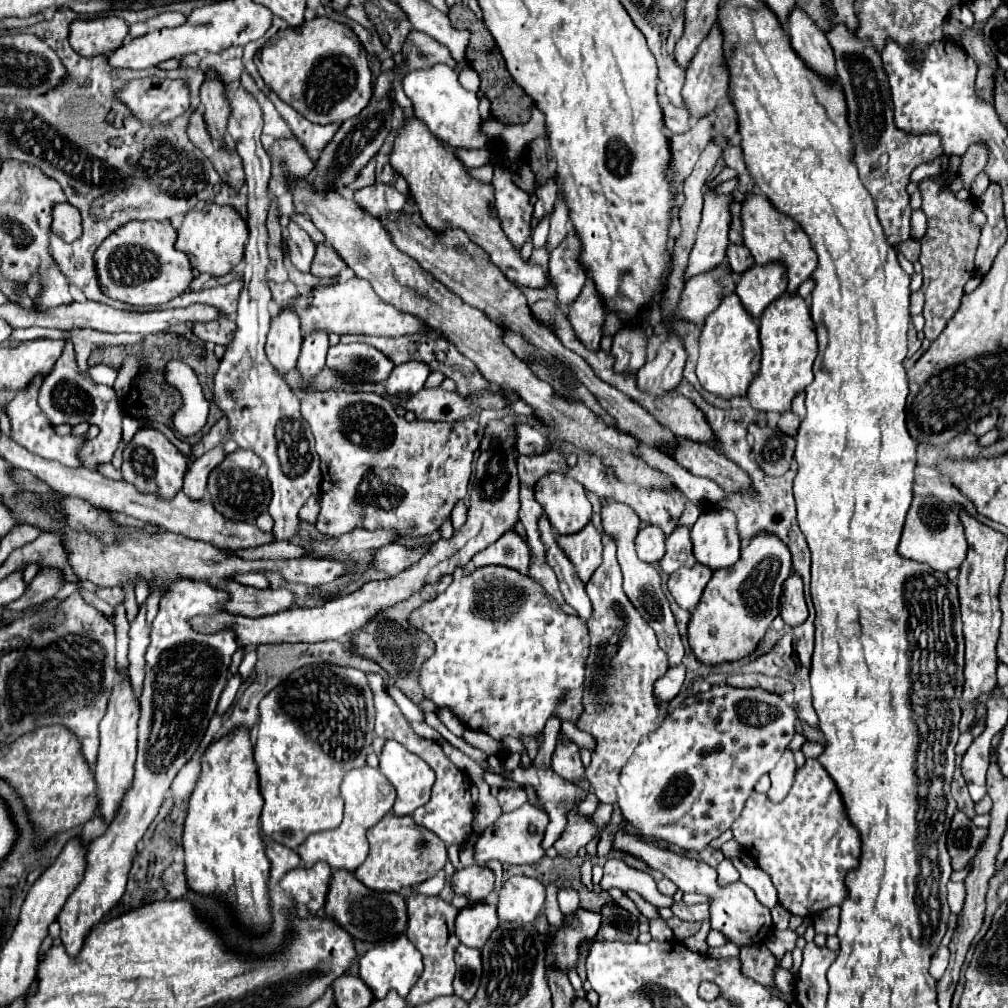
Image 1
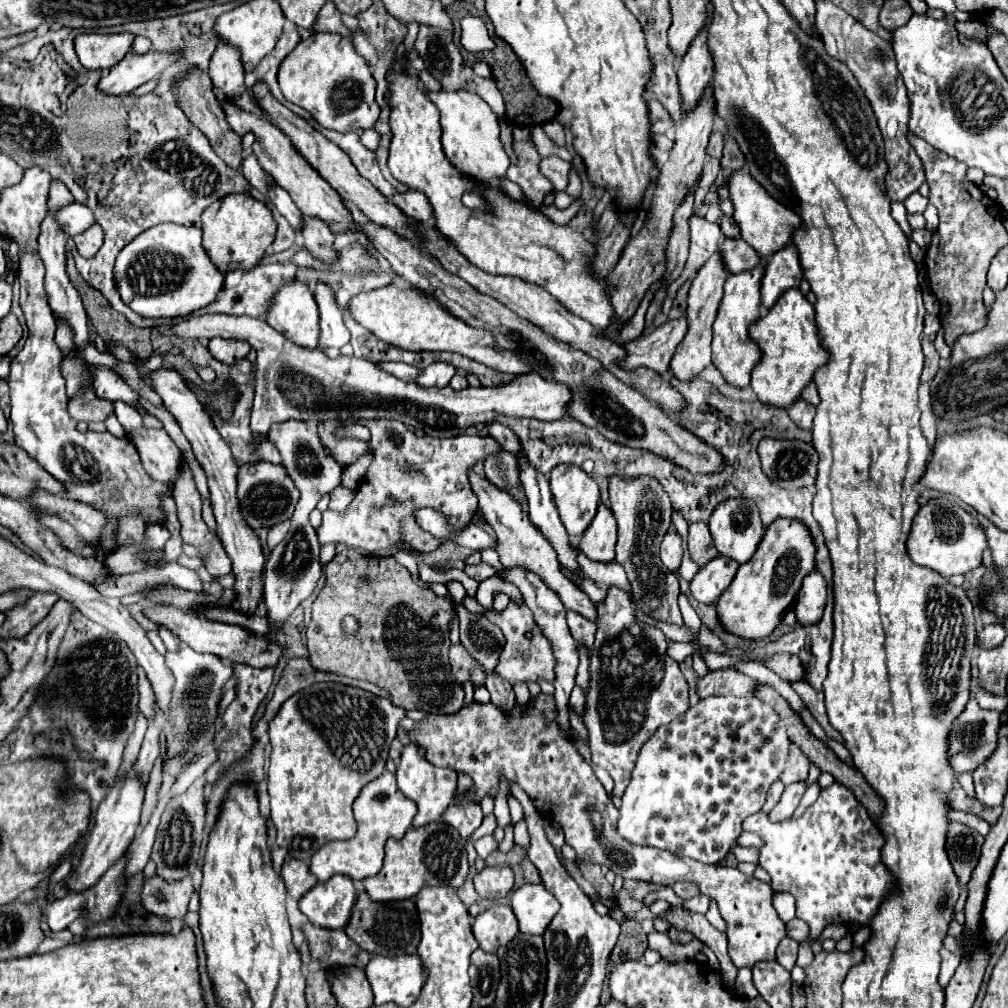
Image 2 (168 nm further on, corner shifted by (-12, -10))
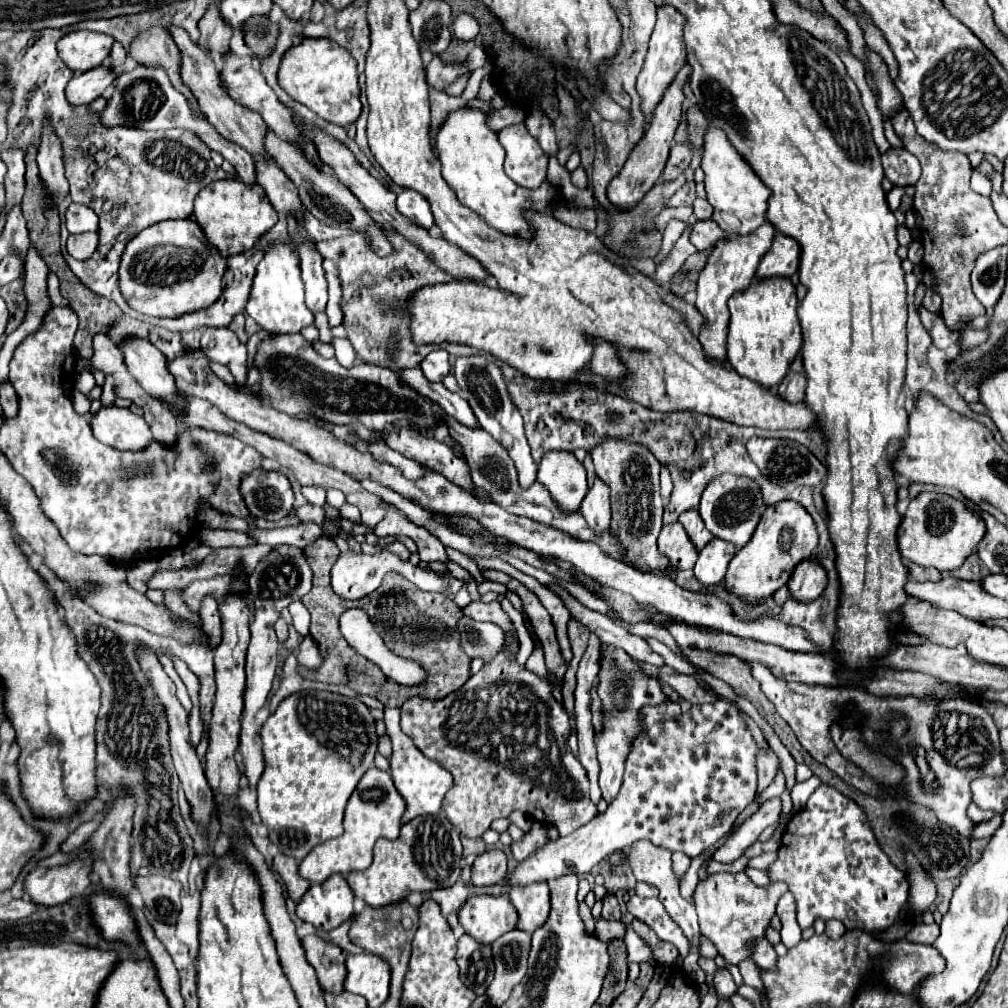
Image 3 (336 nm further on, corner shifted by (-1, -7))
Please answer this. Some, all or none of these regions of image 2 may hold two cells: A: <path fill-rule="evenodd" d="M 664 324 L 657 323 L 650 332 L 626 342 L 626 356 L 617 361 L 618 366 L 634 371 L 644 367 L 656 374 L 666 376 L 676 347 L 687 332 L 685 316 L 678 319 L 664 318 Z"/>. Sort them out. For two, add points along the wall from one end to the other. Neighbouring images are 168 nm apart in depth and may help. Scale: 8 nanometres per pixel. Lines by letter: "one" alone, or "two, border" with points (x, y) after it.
A: one

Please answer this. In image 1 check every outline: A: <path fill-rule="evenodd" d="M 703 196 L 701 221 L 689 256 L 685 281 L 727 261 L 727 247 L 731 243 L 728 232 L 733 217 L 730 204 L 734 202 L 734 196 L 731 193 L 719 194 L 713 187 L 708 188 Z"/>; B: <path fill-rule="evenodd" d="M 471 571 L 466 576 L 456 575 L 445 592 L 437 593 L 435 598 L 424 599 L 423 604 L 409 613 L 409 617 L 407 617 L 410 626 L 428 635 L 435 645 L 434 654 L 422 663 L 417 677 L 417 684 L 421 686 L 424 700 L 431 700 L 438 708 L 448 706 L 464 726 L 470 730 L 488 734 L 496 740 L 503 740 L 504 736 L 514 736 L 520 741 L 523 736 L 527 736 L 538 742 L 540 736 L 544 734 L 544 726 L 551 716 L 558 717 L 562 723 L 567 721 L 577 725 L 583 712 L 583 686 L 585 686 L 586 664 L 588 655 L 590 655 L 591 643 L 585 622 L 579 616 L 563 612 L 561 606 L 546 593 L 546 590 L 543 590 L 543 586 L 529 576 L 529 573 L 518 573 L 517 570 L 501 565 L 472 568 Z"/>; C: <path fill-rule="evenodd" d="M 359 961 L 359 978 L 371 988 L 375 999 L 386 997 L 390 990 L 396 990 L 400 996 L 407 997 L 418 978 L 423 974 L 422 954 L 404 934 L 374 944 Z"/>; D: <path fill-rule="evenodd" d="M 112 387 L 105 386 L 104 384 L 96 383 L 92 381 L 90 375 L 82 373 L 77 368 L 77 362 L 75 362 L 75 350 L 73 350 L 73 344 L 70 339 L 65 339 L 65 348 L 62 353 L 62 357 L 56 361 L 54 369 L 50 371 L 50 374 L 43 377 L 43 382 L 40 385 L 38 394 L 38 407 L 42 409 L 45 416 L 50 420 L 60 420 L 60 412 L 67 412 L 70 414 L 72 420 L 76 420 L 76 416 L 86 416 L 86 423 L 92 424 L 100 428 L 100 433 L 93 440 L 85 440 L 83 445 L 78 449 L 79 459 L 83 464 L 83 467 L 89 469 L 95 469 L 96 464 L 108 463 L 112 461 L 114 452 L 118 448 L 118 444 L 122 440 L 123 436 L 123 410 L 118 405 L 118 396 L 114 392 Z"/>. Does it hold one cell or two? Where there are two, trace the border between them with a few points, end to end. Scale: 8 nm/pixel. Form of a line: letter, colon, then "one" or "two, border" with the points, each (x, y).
A: one
B: one
C: one
D: one

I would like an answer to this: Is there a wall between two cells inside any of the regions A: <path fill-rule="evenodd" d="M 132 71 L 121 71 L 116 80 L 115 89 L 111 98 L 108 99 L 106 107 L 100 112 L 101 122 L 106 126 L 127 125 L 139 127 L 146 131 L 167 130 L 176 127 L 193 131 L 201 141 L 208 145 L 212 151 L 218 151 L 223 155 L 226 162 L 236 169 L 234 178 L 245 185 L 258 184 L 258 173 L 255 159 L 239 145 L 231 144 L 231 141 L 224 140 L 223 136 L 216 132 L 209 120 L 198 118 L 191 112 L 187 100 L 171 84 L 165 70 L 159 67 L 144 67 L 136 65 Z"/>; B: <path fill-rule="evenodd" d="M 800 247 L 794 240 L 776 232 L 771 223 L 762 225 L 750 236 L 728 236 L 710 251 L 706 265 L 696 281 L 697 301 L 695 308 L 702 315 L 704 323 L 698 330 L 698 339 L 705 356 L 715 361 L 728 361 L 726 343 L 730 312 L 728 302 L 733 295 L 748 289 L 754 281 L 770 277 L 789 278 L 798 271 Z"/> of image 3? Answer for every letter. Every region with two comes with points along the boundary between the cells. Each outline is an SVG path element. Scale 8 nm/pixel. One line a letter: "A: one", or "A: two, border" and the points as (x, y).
A: one
B: two, border (776, 232), (773, 235), (770, 247), (756, 267), (753, 276), (755, 280)

